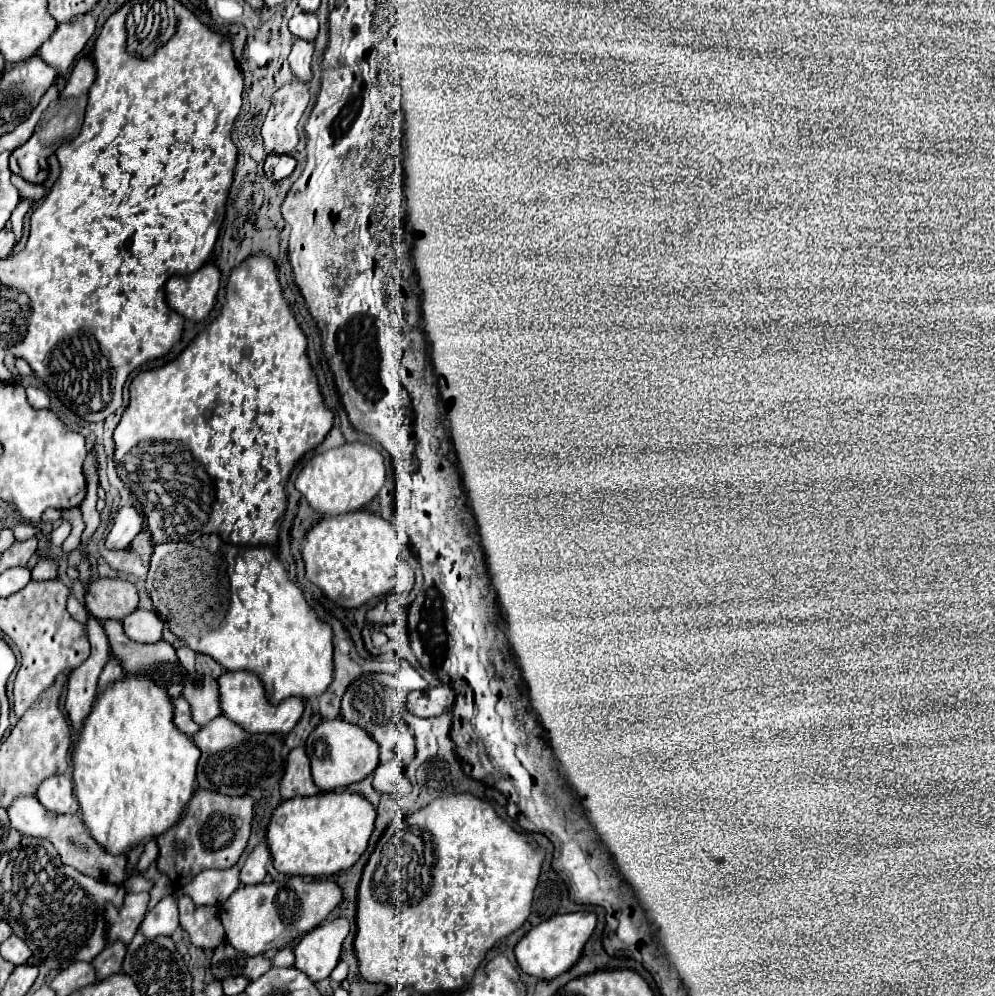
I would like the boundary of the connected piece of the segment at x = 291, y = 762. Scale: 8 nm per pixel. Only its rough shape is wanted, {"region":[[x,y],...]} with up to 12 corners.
{"region":[[303,748],[287,756],[283,798],[315,796]]}

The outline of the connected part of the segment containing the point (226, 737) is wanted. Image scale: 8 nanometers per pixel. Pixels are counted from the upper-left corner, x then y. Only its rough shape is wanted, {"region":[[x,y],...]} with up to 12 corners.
{"region":[[203,726],[197,784],[245,796],[283,770],[283,736]]}

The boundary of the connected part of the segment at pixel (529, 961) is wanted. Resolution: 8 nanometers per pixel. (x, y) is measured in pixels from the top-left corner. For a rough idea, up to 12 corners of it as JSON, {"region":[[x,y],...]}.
{"region":[[593,912],[553,916],[515,946],[529,976],[553,980],[579,962]]}

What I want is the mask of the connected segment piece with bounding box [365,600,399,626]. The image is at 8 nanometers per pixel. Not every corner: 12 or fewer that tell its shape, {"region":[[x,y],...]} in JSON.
{"region":[[387,600],[367,612],[369,626],[395,624],[399,618],[387,614]]}

